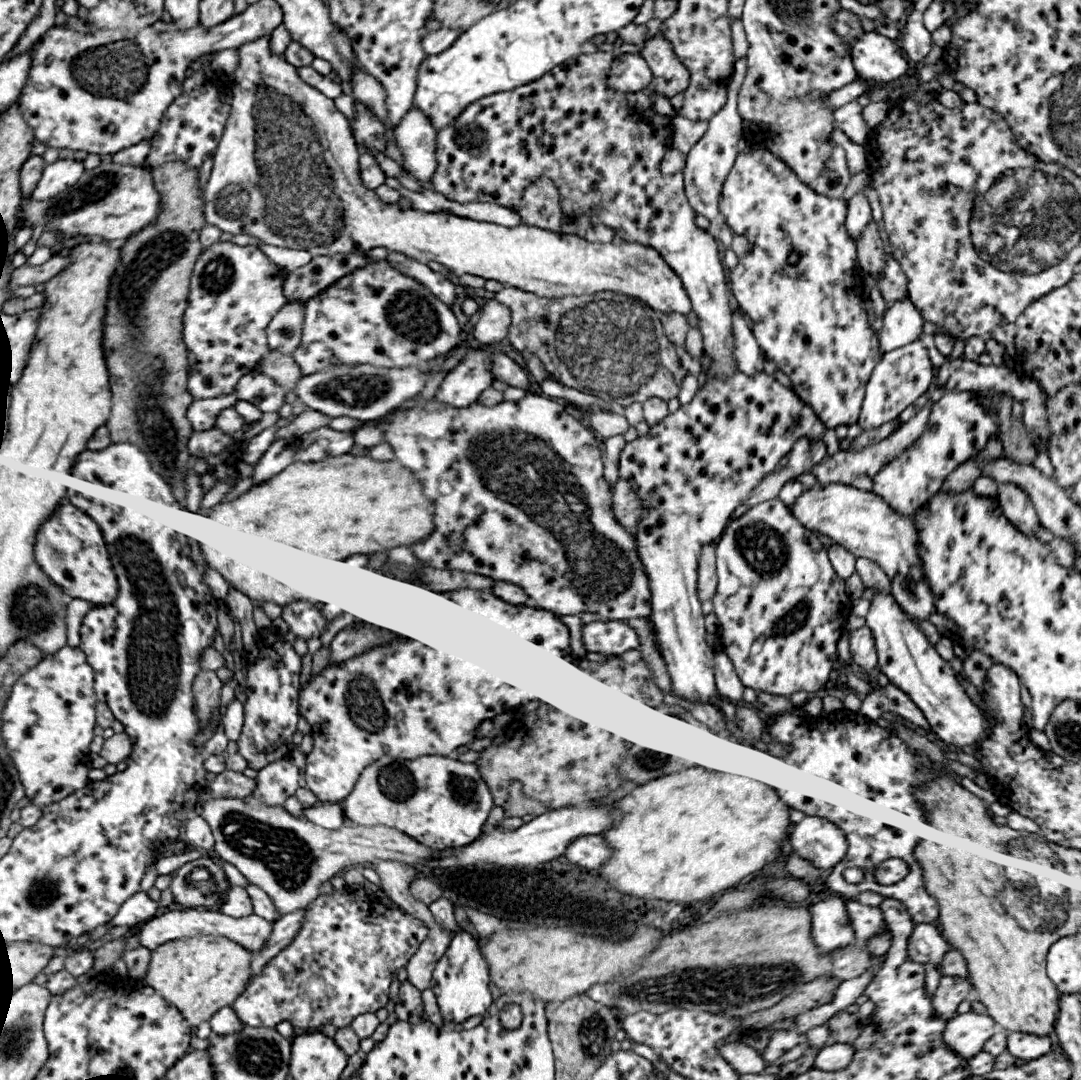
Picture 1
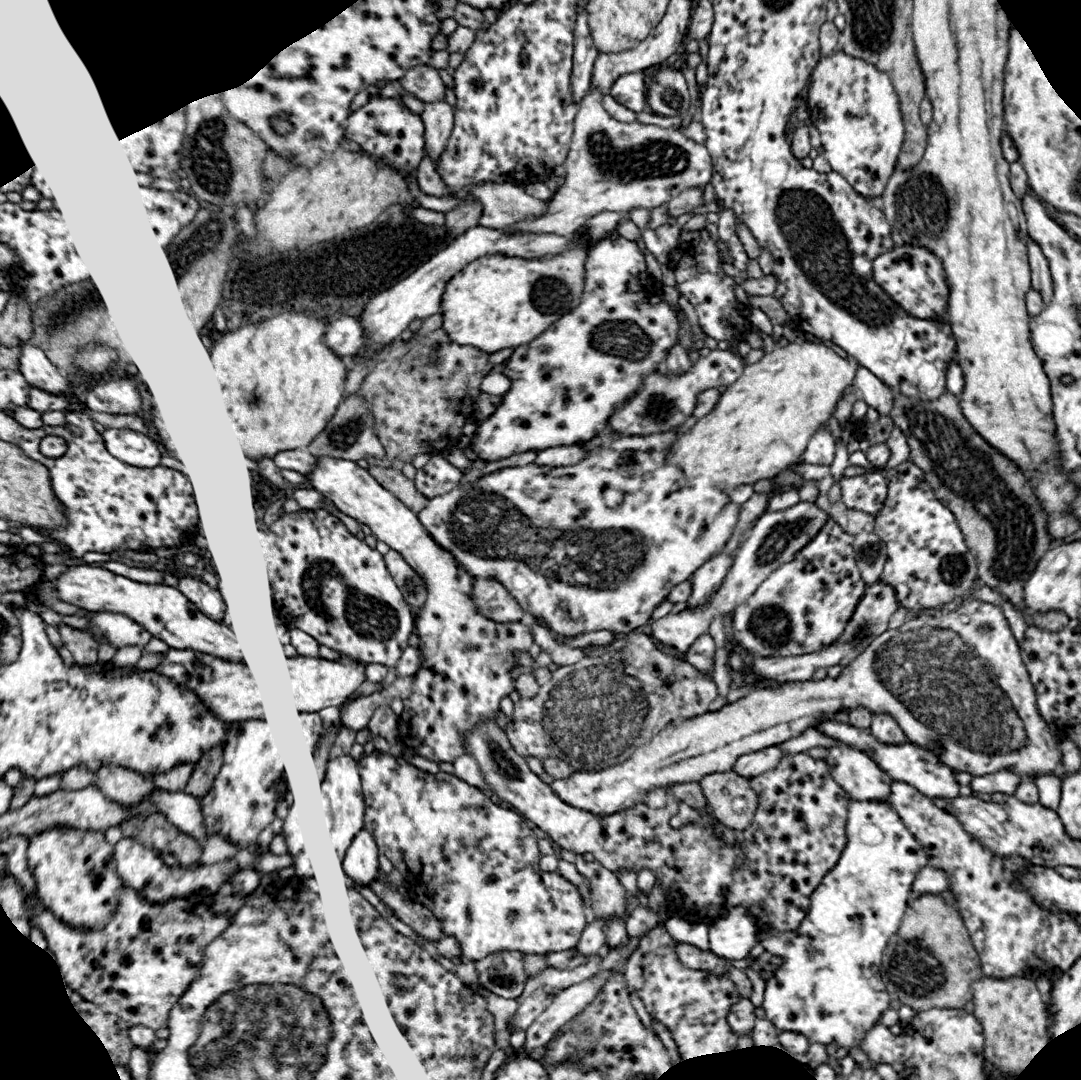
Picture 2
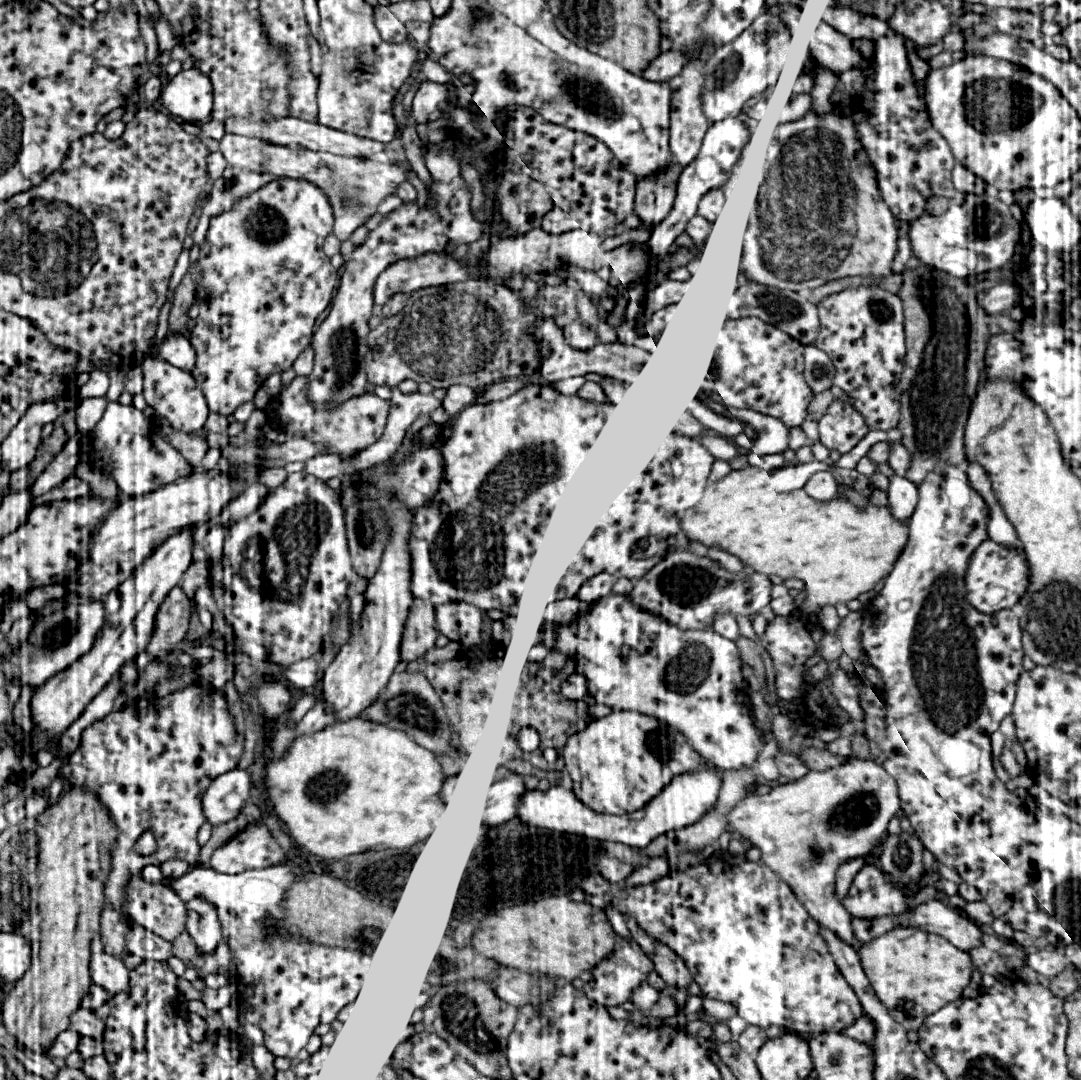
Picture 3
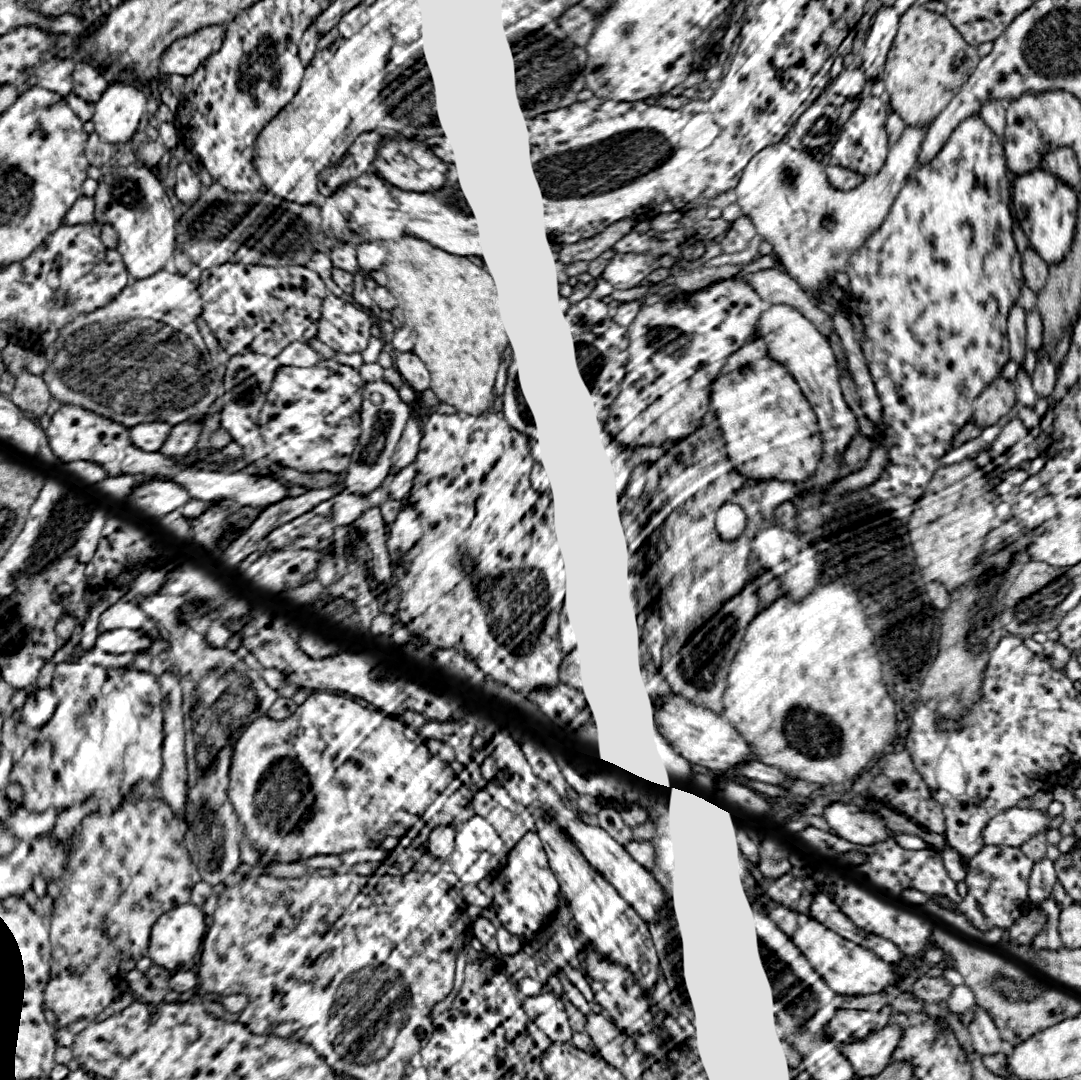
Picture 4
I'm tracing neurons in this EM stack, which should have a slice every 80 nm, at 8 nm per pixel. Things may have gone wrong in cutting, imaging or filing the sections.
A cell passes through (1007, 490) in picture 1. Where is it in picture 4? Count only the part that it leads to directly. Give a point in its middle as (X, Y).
(607, 1039)

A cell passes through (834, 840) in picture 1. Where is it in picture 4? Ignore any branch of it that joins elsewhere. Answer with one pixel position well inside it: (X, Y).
(859, 825)

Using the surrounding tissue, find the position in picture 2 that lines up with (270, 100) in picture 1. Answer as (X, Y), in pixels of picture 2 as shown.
(1016, 740)

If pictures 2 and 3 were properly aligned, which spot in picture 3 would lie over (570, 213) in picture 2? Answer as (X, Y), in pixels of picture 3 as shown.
(730, 813)

